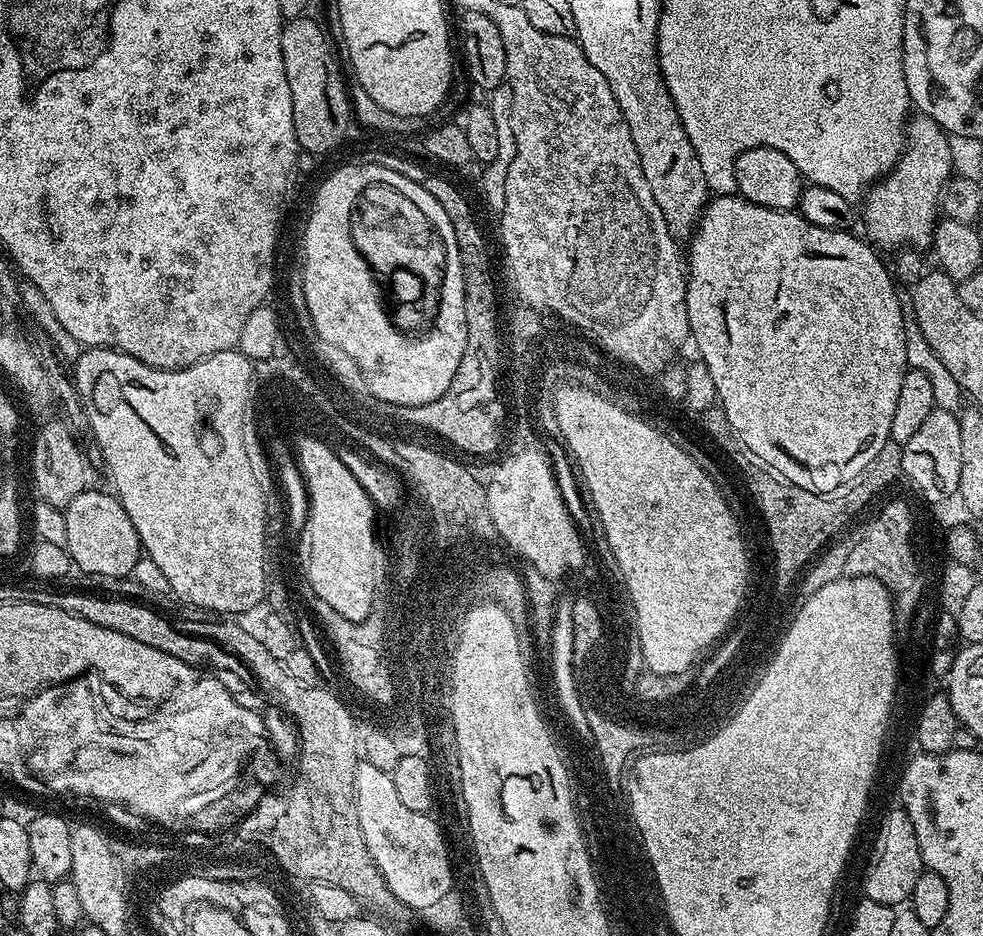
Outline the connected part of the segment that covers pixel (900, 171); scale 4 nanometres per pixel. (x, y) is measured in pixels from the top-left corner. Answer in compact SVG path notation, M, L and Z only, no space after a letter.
M916 114L907 121L906 143L899 160L883 179L867 189L863 197L864 228L868 231L867 239L877 249L907 246L912 250L924 250L931 245L942 208L944 187L954 176L948 140L949 133L929 116Z

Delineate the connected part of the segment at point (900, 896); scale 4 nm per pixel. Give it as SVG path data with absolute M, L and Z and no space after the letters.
M889 807L886 816L888 824L879 823L881 832L874 836L874 841L880 845L880 852L874 854L874 866L862 872L863 895L874 902L900 906L903 905L900 904L903 900L904 903L911 901L914 886L926 869L918 846L918 838L914 834L914 822L910 822L903 807Z

